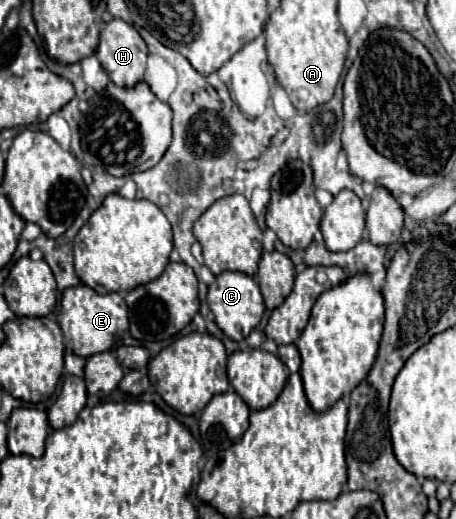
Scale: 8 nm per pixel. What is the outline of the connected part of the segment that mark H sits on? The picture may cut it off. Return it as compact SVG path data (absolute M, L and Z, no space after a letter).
M121 19L107 23L95 55L115 85L133 87L143 79L147 45L129 23Z

